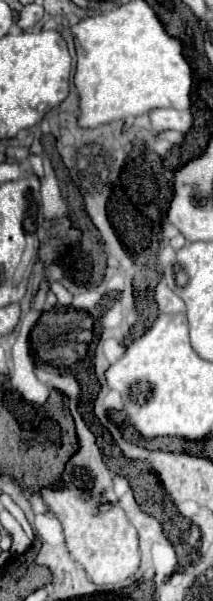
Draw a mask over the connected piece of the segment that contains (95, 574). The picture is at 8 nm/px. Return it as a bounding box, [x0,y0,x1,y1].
[37,367,139,585]

